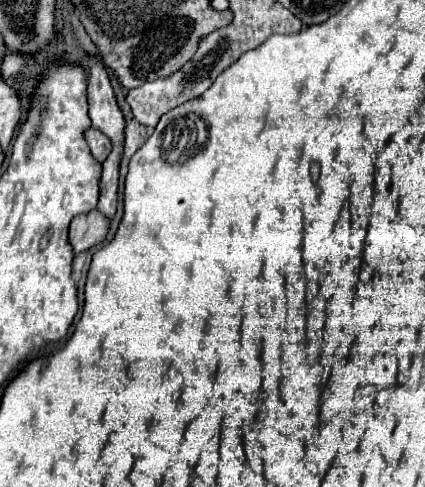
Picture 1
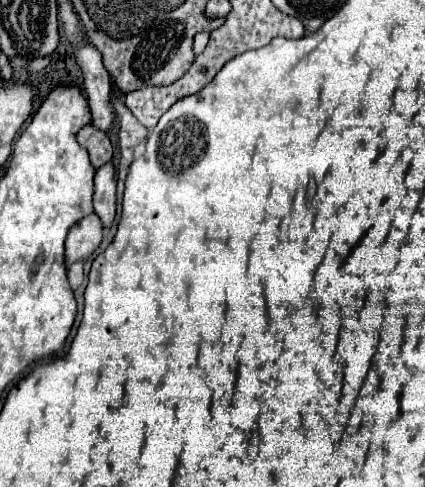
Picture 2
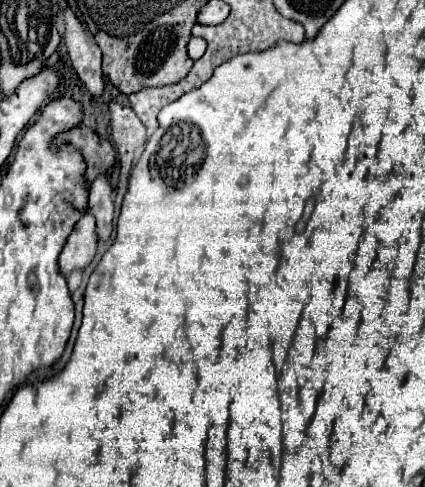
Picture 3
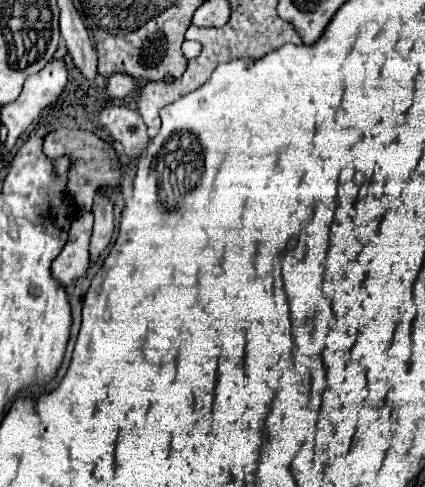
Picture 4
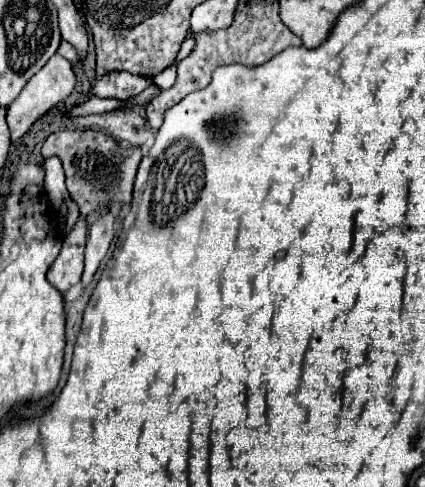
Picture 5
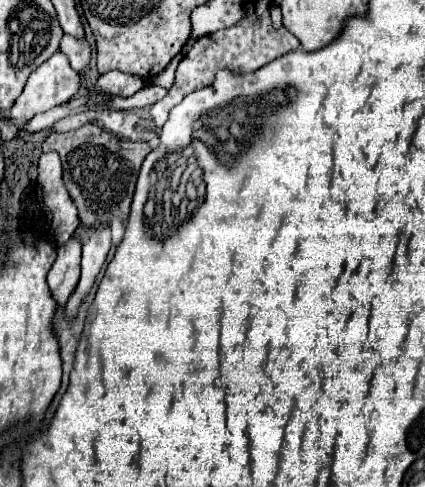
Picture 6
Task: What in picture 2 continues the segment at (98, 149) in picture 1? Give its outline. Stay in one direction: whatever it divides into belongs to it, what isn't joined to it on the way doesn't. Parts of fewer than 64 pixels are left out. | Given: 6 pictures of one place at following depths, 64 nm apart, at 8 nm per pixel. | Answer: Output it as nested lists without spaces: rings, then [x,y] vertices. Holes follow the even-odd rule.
[[[88,124],[88,126],[80,128],[78,134],[76,134],[76,140],[88,150],[90,162],[92,162],[92,166],[94,166],[96,170],[112,160],[114,148],[112,148],[112,144],[110,144],[110,138],[108,138],[102,130],[98,130],[96,126]]]

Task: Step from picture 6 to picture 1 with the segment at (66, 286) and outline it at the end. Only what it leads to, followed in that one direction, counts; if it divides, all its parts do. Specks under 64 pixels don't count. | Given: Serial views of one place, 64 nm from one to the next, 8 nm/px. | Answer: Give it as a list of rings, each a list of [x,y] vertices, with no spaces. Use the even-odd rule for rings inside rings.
[[[92,210],[88,214],[80,214],[70,224],[70,246],[74,254],[90,250],[106,238],[108,220],[100,216],[100,212]]]

